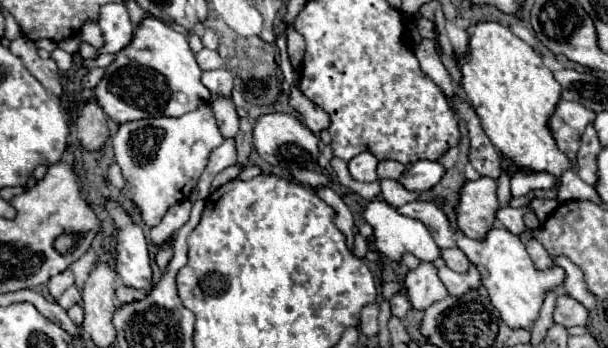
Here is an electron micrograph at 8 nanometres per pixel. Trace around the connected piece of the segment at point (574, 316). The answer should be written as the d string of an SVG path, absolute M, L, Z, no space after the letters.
M567 294L557 296L557 306L555 306L555 322L561 326L583 326L589 318L589 310L577 302L575 298Z

